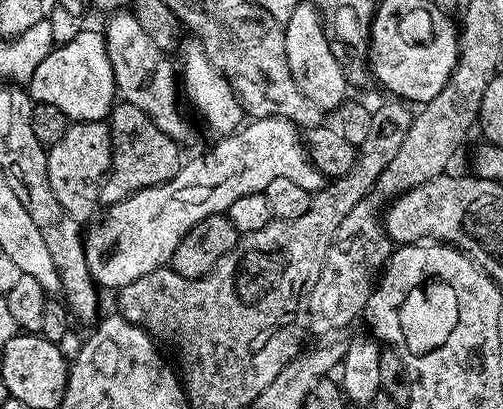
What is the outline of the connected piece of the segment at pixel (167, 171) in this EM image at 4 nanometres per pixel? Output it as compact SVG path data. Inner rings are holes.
M116 102L109 116L113 144L112 167L99 189L99 203L110 205L121 202L135 192L161 185L176 176L183 164L180 144L163 133L147 113L133 105Z

